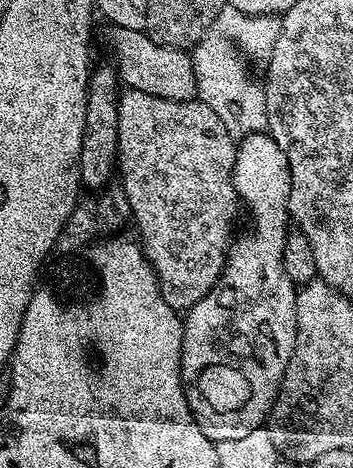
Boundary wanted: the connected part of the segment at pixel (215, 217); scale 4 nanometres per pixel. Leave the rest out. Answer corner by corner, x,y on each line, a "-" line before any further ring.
127,88
119,93
119,155
117,157
117,180
121,185
125,198
131,207
130,219
135,220
137,233
141,241
144,256
147,263
155,272
155,278
159,282
159,294
169,307
176,310
189,310
201,298
209,294
211,287
219,280
224,266
227,264
227,249
232,243
231,227
235,224
235,204
237,208
237,197
235,186
231,183
231,171
235,165
236,145
225,130
223,123
217,114
207,104
198,99
193,100
169,100
157,98
145,94
139,90

